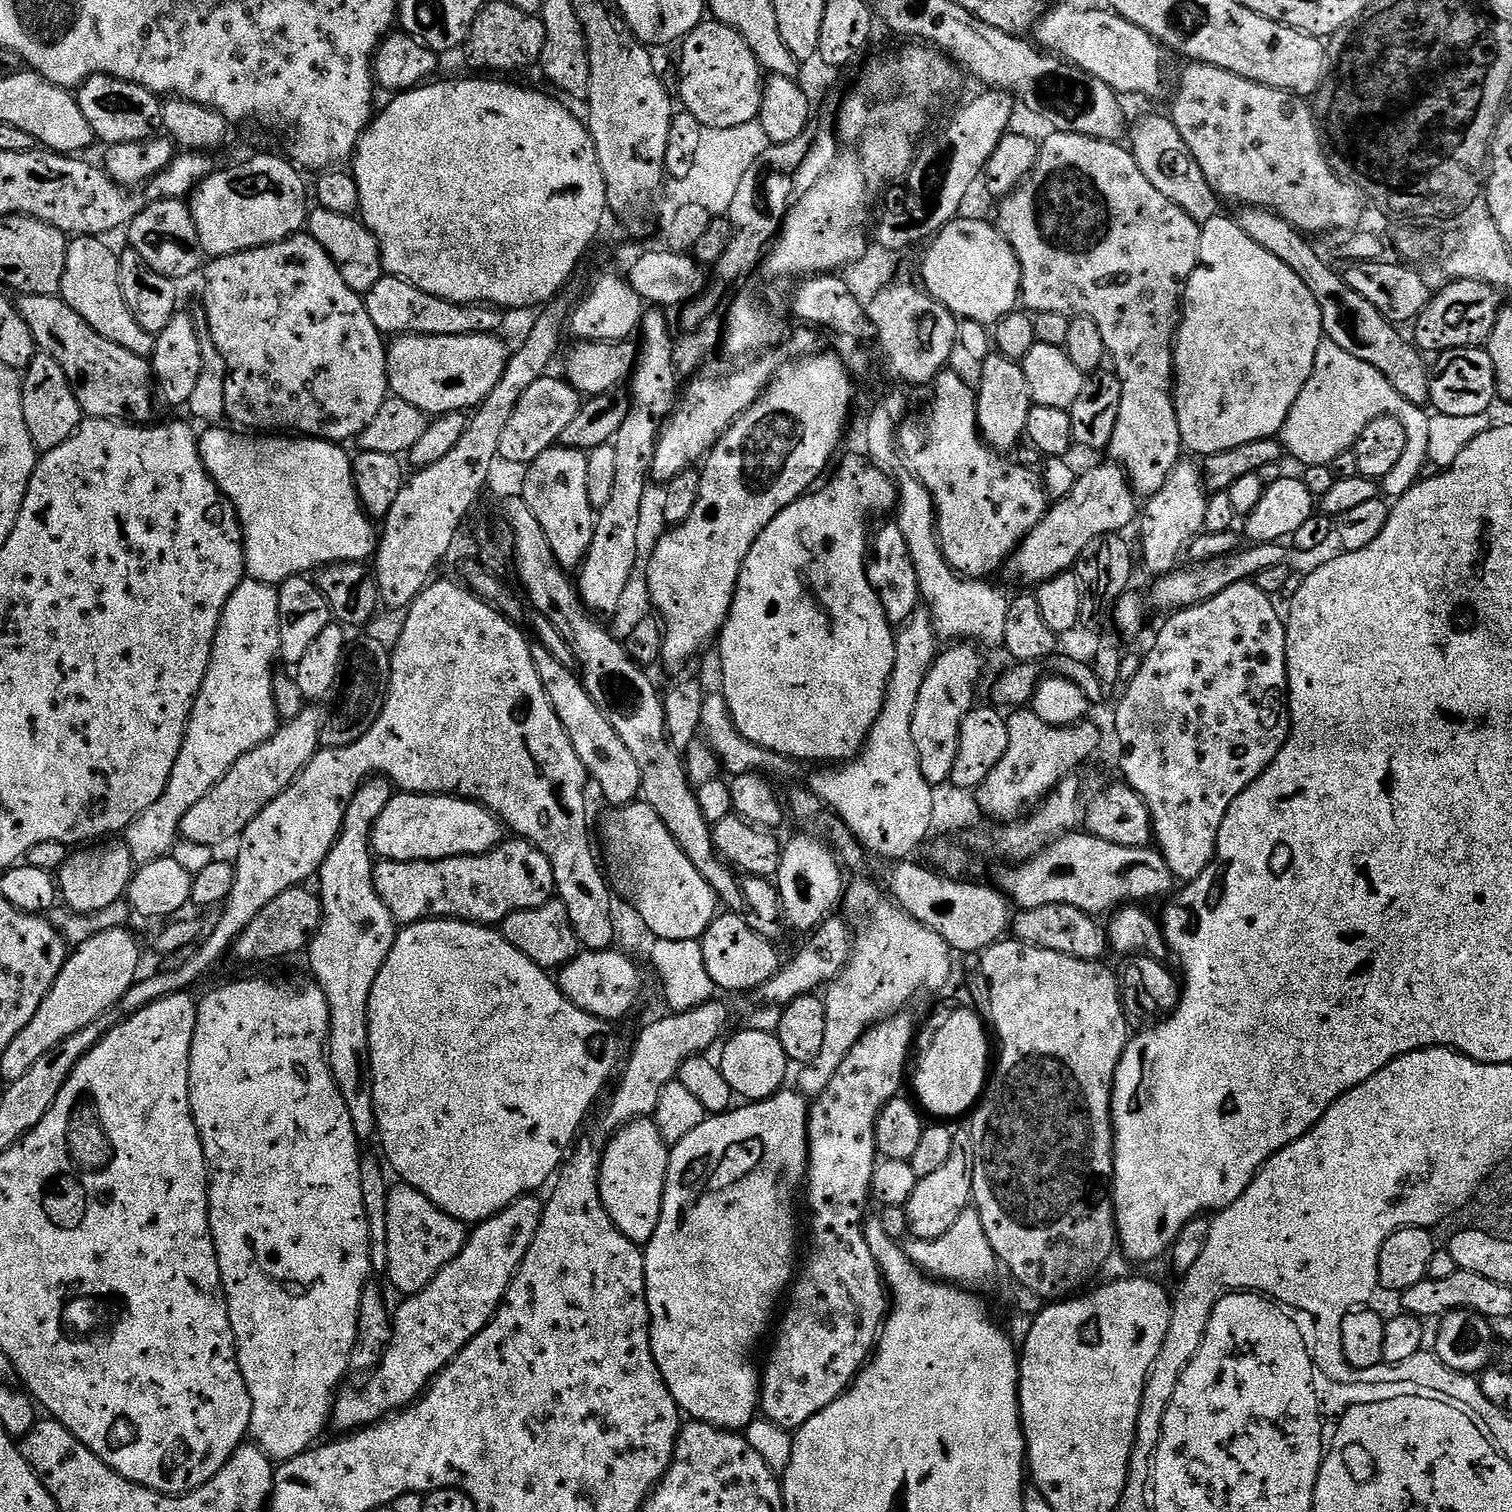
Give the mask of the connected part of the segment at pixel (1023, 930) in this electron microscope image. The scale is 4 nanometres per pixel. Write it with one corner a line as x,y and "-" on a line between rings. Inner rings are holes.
1051,904
1017,911
1013,915
1010,932
1015,939
1042,950
1054,950
1070,958
1100,962
1105,959
1104,955
1109,955
1110,947
1107,931
1096,920
1099,919
1093,913
1078,910
1078,906

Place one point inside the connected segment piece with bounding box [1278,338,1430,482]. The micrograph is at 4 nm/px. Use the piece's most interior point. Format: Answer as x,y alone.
1343,395

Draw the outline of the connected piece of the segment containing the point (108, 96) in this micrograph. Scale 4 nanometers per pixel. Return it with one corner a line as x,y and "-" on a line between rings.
92,76
80,85
75,97
82,114
86,114
86,122
90,122
97,141
101,145
104,143
104,146
147,140
160,124
161,97
122,78

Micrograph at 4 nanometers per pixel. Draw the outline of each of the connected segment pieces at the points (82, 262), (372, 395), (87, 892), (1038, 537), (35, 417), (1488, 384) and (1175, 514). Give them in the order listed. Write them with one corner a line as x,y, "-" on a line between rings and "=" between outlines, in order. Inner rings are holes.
77,236
68,245
66,266
62,274
60,299
64,300
74,314
78,314
102,338
110,338
122,350
130,350
130,354
151,357
156,338
153,333
142,330
138,322
134,322
134,314
126,306
126,298
122,298
122,286
118,286
119,255
99,236
=
307,234
287,236
285,240
277,244
267,244
261,248
251,248
245,252
235,252
229,256
209,259
203,269
203,276
204,316
208,319
206,332
212,337
214,346
218,346
218,354
222,354
222,362
226,362
228,381
226,382
224,415
229,421
233,420
231,421
233,425
244,430
279,430
284,434
299,434
304,438
345,442
344,440
350,439
351,436
352,439
359,437
366,426
374,422
374,414
382,410
385,400
390,396
386,340
374,326
364,305
363,295
350,290
350,286
346,286
342,274
338,274
338,266
334,266
330,254
326,254
326,250
318,246
314,237
=
118,838
106,840
73,851
60,868
58,888
65,905
73,912
88,915
121,901
135,869
128,845
=
1105,462
1089,472
1081,471
1076,478
1074,490
1066,498
1055,501
1044,517
1024,536
1020,547
1011,557
1010,564
1031,586
1069,571
1077,558
1099,536
1123,533
1128,523
1138,516
1138,497
1128,483
1128,473
1119,464
=
37,351
36,357
28,368
22,372
22,410
26,418
26,426
30,430
30,438
34,442
37,453
43,454
62,446
66,438
76,433
82,423
82,413
78,406
78,398
74,398
74,390
58,362
50,358
50,354
=
1451,348
1445,352
1439,353
1435,357
1436,365
1433,363
1430,368
1430,378
1429,378
1429,400
1428,404
1435,409
1436,412
1441,412
1442,414
1450,414
1452,416
1472,416
1473,414
1482,414
1483,412
1489,411
1493,406
1492,403
1497,403
1498,397
1496,394
1496,375
1494,374
1494,362
1490,362
1490,354
1483,348
=
1181,460
1174,466
1174,470
1167,475
1166,483
1157,494
1147,499
1145,510
1140,514
1138,525
1140,524
1140,542
1142,544
1142,556
1147,566
1145,569
1154,576
1164,575
1173,571
1179,563
1178,556
1185,551
1193,537
1200,534
1204,529
1205,514
1207,506
1207,491
1205,489
1203,471
1196,463

